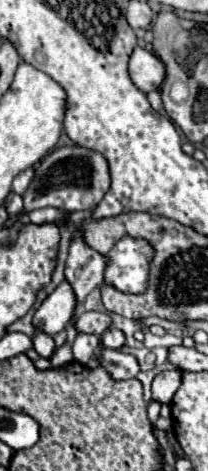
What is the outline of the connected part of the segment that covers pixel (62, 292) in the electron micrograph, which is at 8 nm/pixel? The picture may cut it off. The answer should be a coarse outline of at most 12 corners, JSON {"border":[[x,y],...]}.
{"border":[[63,281],[33,315],[33,327],[55,335],[75,315]]}

